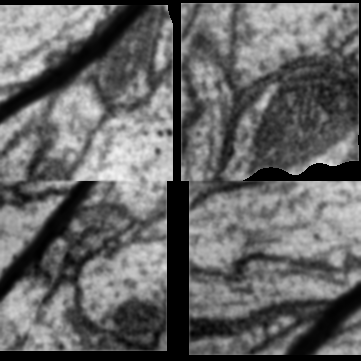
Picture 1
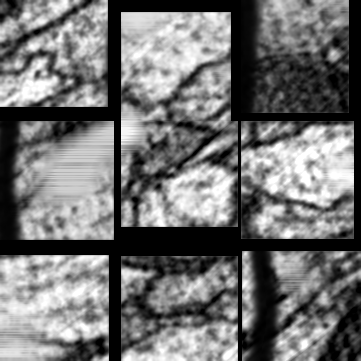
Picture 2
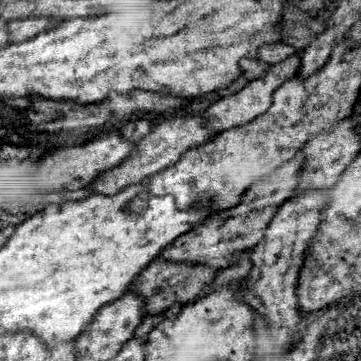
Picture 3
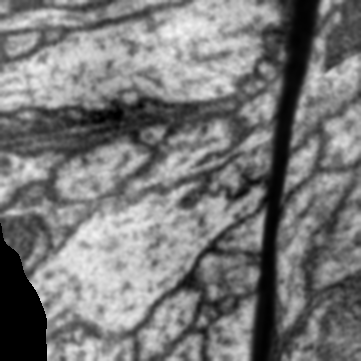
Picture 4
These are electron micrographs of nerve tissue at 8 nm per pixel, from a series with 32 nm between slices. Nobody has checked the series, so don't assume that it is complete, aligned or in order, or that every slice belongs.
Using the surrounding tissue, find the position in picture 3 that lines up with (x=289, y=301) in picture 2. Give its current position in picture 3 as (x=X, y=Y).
(x=325, y=41)

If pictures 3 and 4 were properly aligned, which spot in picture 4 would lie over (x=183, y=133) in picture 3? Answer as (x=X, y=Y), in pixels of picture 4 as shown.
(x=204, y=140)

